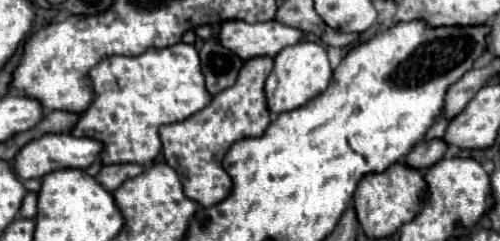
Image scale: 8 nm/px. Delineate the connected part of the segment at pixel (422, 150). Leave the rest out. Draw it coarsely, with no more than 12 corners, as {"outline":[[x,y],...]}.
{"outline":[[439,139],[421,141],[403,163],[427,169],[443,157],[447,145]]}

